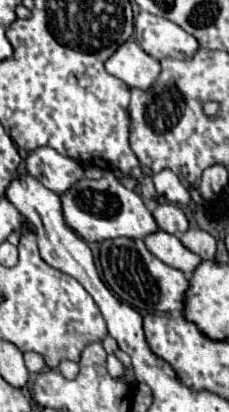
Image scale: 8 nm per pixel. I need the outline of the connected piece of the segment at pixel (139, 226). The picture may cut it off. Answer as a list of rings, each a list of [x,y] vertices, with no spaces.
[[[107,171],[97,181],[83,177],[75,185],[71,185],[61,195],[61,207],[69,229],[73,229],[87,243],[97,243],[97,241],[117,239],[117,237],[139,239],[157,231],[157,223],[151,211],[145,207],[141,195],[137,191],[123,187],[111,171]]]

